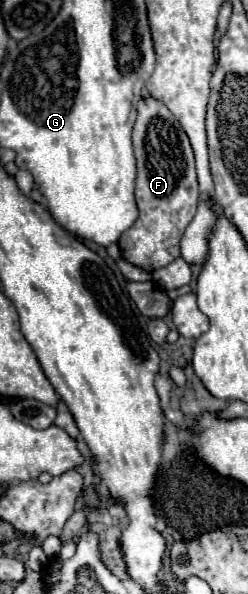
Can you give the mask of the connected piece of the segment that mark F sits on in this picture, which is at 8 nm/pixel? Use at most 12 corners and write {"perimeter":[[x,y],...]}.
{"perimeter":[[138,101],[140,215],[118,245],[154,271],[180,257],[200,191],[180,121]]}

